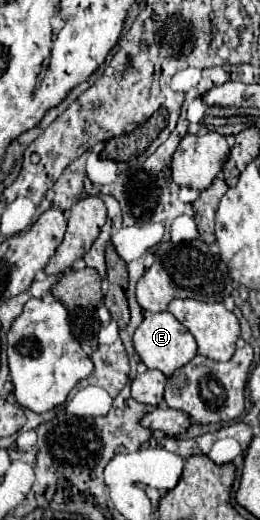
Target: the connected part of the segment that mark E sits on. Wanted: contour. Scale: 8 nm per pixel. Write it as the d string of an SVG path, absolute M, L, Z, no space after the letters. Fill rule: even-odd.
M159 312L159 314L149 314L145 316L145 320L139 324L139 328L133 334L133 344L135 344L135 352L139 354L141 362L151 368L151 370L159 370L165 376L171 376L175 370L179 370L181 366L185 366L191 358L195 358L197 354L197 344L195 338L191 336L191 332L181 326L181 322L169 314L169 312Z

